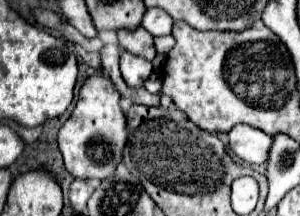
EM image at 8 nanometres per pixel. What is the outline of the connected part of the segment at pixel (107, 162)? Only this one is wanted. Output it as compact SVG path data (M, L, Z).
M95 74L85 80L79 90L79 100L59 130L59 150L65 168L73 178L105 180L115 166L123 162L123 148L127 144L127 118L119 108L119 92L105 74Z

